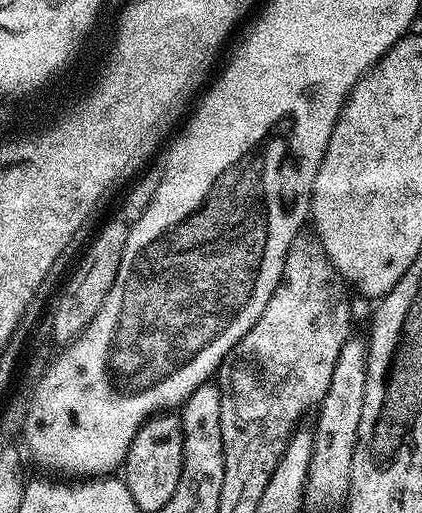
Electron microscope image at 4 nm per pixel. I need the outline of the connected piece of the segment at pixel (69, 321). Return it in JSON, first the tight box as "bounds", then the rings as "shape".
{"bounds":[53,217,130,345],"shape":[[[113,217],[109,224],[93,239],[93,244],[85,251],[81,264],[73,276],[68,276],[69,284],[65,292],[57,299],[57,308],[53,311],[53,339],[62,345],[69,345],[80,338],[89,328],[95,313],[103,305],[111,285],[115,285],[115,277],[119,273],[119,261],[123,261],[123,249],[127,245],[130,224]]]}

